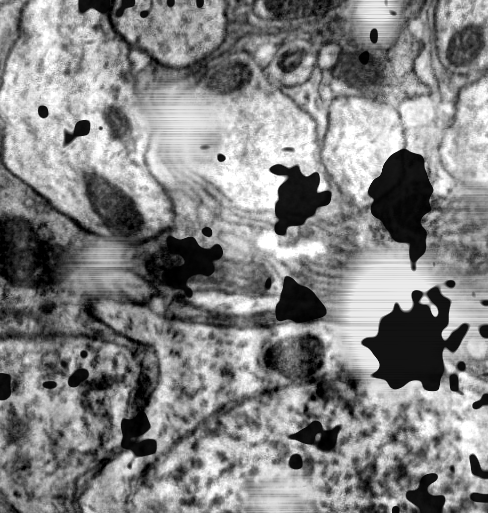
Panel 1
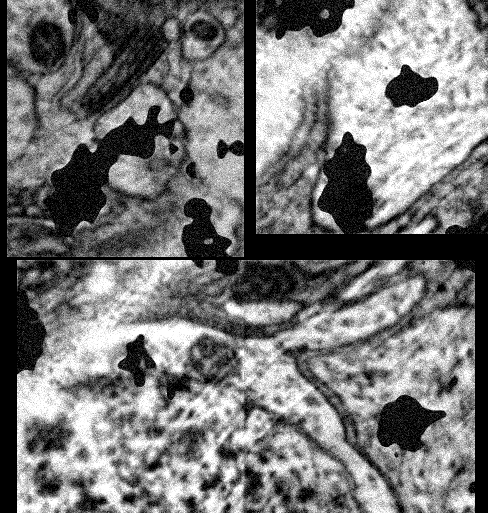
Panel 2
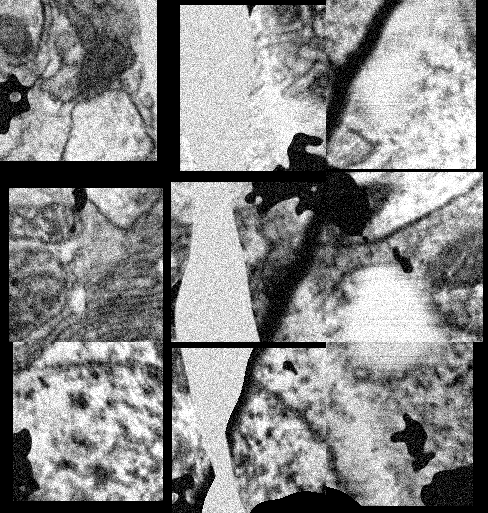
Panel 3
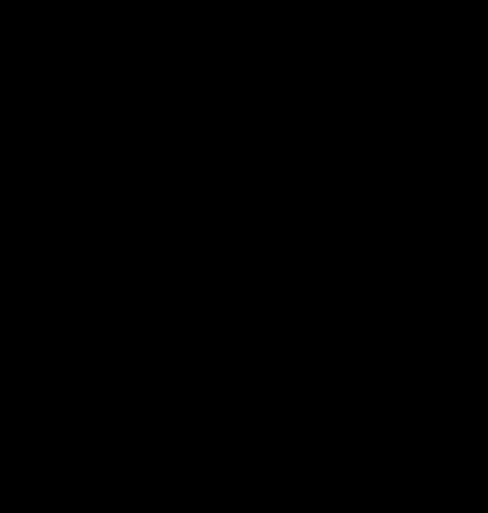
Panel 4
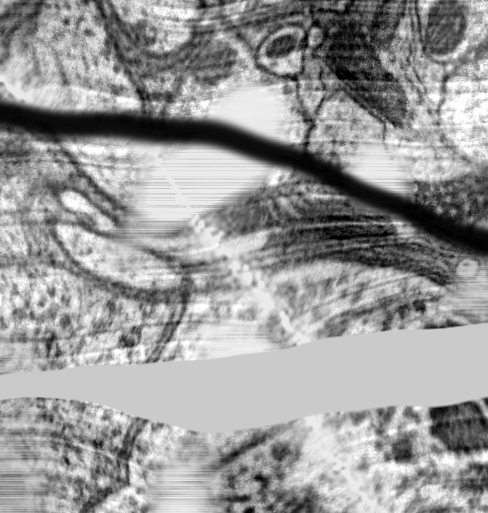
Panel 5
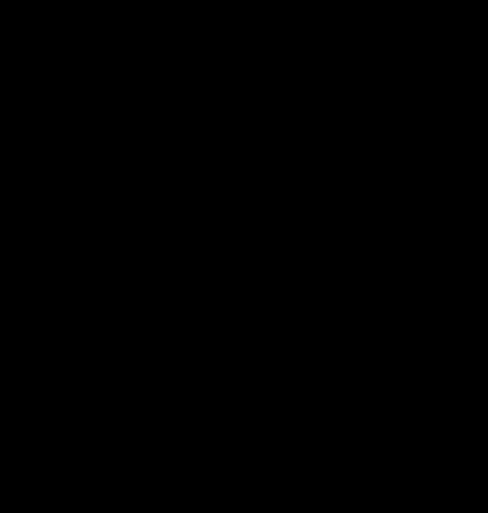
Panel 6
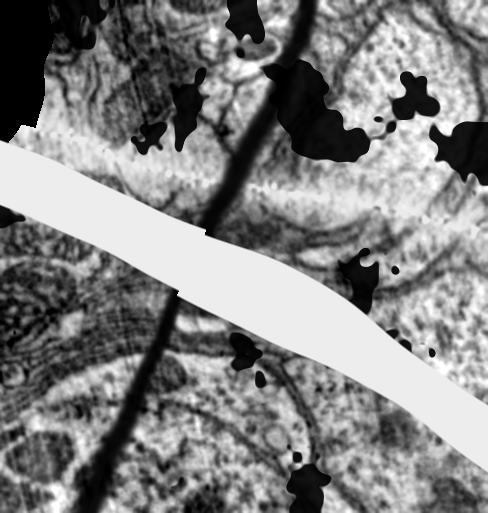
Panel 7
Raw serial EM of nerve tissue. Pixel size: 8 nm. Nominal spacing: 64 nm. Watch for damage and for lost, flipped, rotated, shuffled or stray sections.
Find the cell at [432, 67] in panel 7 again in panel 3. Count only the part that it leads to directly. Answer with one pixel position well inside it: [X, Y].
[414, 125]

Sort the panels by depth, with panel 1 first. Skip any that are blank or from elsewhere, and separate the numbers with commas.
1, 3, 2, 5, 7

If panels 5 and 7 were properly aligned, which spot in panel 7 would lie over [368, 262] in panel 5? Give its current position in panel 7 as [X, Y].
[105, 357]

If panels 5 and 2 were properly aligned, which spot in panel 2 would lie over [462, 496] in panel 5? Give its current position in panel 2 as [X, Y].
[55, 496]

